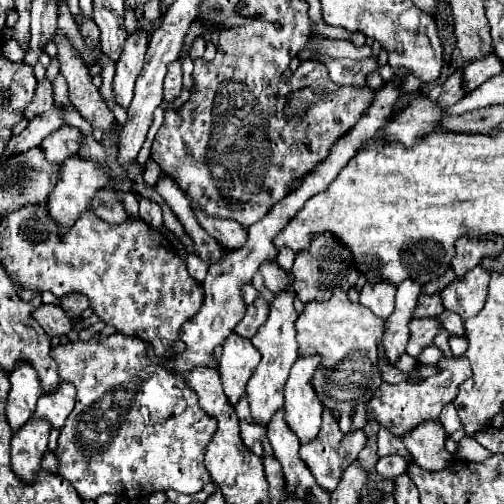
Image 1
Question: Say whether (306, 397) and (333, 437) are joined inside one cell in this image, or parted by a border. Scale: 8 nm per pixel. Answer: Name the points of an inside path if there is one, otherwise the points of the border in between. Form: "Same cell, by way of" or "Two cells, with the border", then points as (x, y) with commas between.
Two cells, with the border (301, 444), (313, 441), (318, 436), (318, 433), (321, 429), (323, 408)

